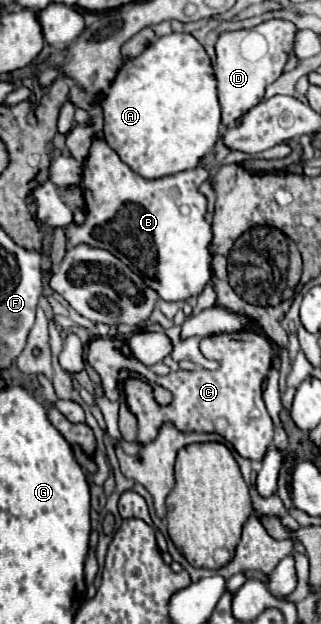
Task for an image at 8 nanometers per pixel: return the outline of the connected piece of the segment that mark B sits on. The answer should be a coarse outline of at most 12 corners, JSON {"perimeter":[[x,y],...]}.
{"perimeter":[[104,139],[84,223],[164,301],[210,283],[204,167],[142,179]]}

